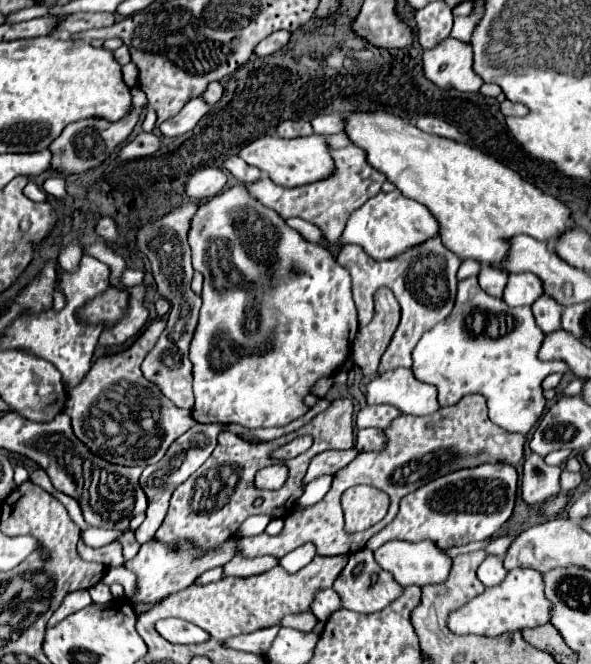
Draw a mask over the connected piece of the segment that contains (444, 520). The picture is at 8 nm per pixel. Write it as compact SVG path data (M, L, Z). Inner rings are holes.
M480 464L474 468L456 470L402 498L396 518L380 532L376 532L366 542L366 548L374 552L390 540L432 540L438 548L452 548L486 540L494 536L510 518L516 500L516 488L518 474L510 464Z

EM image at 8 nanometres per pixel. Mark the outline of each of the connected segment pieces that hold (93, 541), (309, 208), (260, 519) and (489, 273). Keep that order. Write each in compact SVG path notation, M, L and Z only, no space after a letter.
M90 526L82 532L82 542L88 546L102 546L102 544L110 544L112 540L116 540L116 536L118 536L118 532Z
M346 146L346 148L340 148L340 150L332 150L332 158L336 162L336 170L334 170L332 178L290 190L290 188L276 186L270 178L264 176L254 184L246 184L246 190L258 202L262 202L266 208L276 210L282 218L298 216L306 222L316 224L320 230L324 230L326 240L336 244L342 230L344 230L348 216L380 192L382 184L386 182L386 176L368 164L366 154L358 146Z
M250 516L242 526L240 526L240 530L238 530L238 536L254 536L254 534L260 534L260 532L264 532L264 528L268 526L268 522L270 522L272 518L270 516Z
M482 264L478 280L480 280L480 286L484 288L484 292L488 292L494 298L502 298L504 286L508 282L508 274L502 268L498 268L498 266Z

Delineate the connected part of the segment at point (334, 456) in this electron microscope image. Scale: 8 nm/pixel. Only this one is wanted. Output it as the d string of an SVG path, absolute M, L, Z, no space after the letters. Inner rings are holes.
M350 448L350 450L328 450L328 452L322 452L322 454L314 456L312 462L310 462L310 468L308 468L306 476L304 476L304 486L308 482L312 482L314 478L318 478L318 476L336 474L340 468L348 466L356 456L358 456L356 448Z

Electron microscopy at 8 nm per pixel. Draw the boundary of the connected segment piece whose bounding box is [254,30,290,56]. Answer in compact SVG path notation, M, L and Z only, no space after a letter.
M278 30L278 32L270 34L268 38L260 40L258 46L254 48L254 54L256 54L256 56L268 56L268 54L280 50L280 48L284 46L284 42L288 42L288 40L290 40L290 32L286 32L286 30Z

